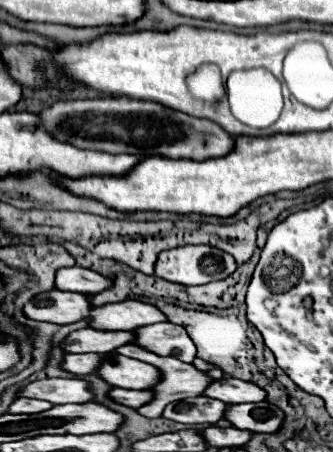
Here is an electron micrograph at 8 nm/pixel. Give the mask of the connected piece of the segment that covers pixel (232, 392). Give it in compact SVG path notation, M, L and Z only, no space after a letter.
M220 378L206 386L204 394L208 398L216 398L224 404L240 404L240 402L260 402L266 398L266 392L252 382L240 382L236 378Z

